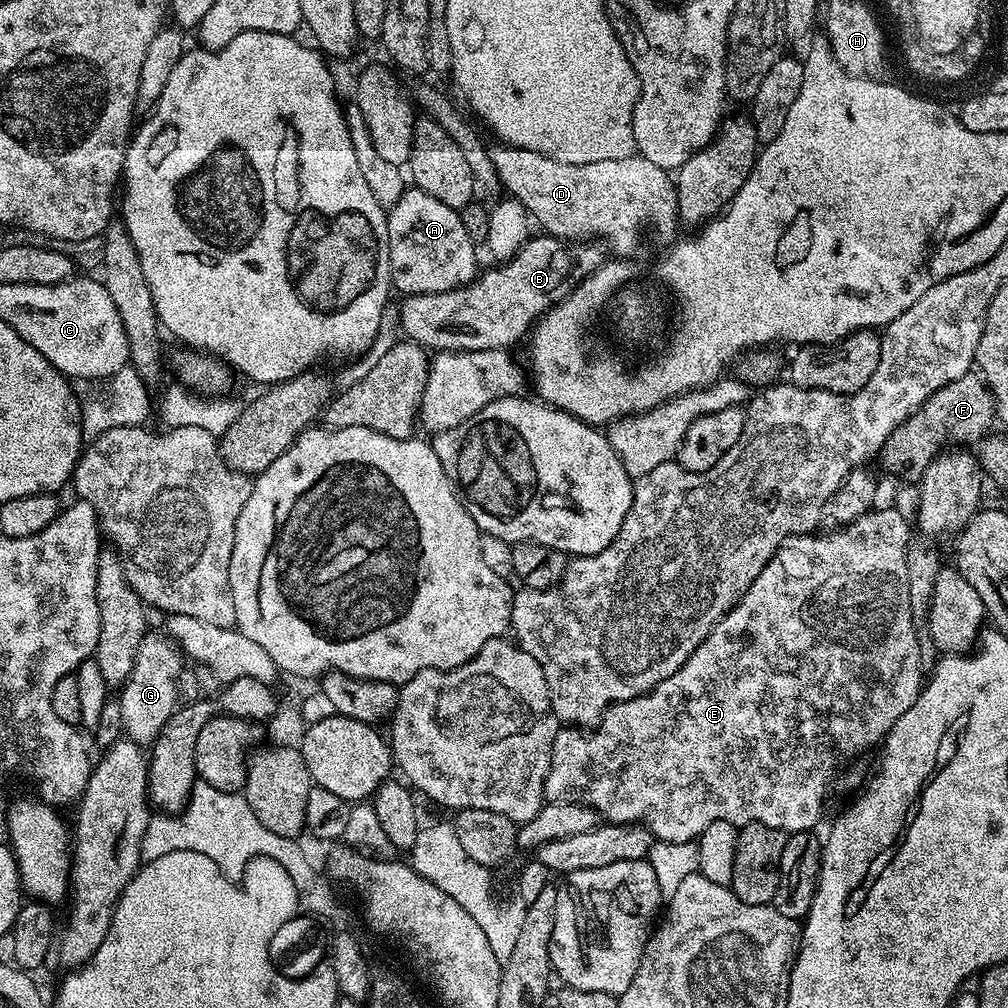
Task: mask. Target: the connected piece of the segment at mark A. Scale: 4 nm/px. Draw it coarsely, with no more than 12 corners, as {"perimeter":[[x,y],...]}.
{"perimeter":[[405,187],[387,209],[392,287],[449,292],[478,275],[457,209]]}

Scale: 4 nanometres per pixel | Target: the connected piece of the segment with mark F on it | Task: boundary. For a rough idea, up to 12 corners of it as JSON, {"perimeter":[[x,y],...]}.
{"perimeter":[[979,371],[942,386],[878,452],[887,475],[918,482],[951,440],[994,428]]}

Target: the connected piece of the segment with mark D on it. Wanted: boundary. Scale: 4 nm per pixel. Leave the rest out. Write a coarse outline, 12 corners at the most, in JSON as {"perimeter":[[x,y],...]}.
{"perimeter":[[499,142],[499,187],[549,236],[655,257],[673,177],[633,154],[571,164]]}

